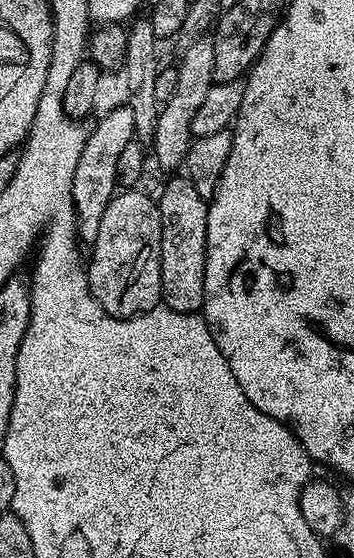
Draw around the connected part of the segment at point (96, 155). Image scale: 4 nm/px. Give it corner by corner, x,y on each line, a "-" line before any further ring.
128,106
113,108
85,137
83,154
79,154
79,166
75,166
73,179
73,209
77,215
77,234
82,241
92,242
99,234
99,222
103,218
103,210
113,200
115,188
112,183
97,184
97,176
117,175
117,156
134,139
132,111

